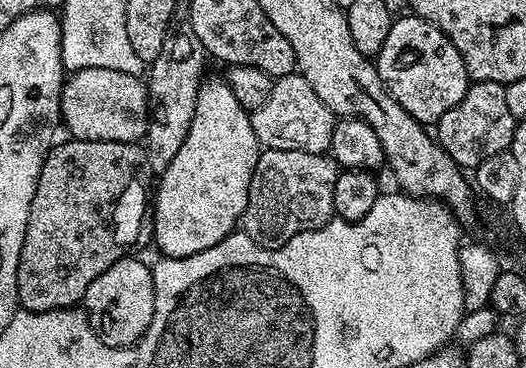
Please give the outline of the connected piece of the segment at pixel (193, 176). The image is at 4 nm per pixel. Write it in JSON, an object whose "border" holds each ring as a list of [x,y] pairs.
{"border":[[[221,79],[218,80],[212,81],[211,84],[210,81],[203,83],[196,98],[196,114],[192,114],[192,126],[188,126],[188,138],[184,138],[184,146],[180,146],[176,158],[172,158],[172,162],[168,162],[168,166],[157,177],[158,193],[155,196],[153,193],[152,196],[152,224],[154,220],[154,244],[162,251],[161,255],[163,257],[184,258],[192,254],[200,254],[200,250],[208,250],[212,246],[216,246],[216,242],[220,242],[225,236],[229,236],[231,232],[239,227],[244,210],[248,206],[248,186],[252,182],[252,174],[256,170],[260,145],[256,134],[252,130],[250,113],[247,112],[244,106],[240,106],[236,94],[232,94],[230,85]]]}

